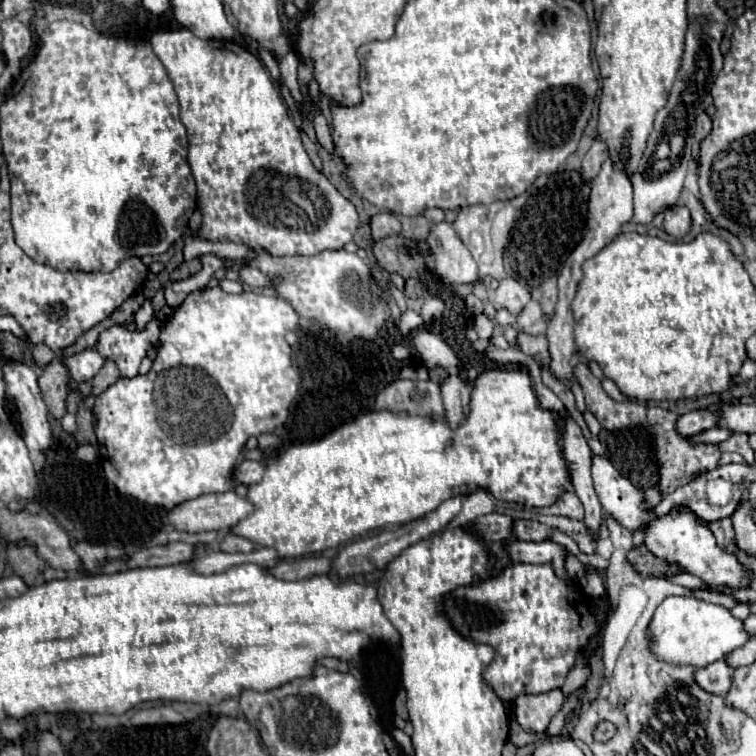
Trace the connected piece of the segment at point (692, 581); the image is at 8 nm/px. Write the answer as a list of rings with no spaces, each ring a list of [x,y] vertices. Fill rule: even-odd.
[[[675,573],[675,575],[669,575],[667,579],[673,581],[673,583],[679,583],[679,585],[685,585],[685,587],[703,587],[703,589],[707,589],[707,587],[703,585],[703,581],[699,581],[699,579],[693,577],[693,575],[687,575],[687,573]]]

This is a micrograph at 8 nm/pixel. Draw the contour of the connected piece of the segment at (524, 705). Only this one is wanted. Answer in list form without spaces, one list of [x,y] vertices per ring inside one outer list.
[[[559,689],[541,695],[523,695],[515,699],[515,718],[519,725],[528,725],[528,730],[544,732],[551,717],[563,705],[563,693]]]

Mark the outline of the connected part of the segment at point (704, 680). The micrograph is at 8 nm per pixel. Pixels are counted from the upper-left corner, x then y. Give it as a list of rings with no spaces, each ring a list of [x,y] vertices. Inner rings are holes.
[[[715,661],[715,665],[707,665],[707,669],[697,669],[695,681],[707,691],[715,695],[727,695],[733,683],[735,667],[727,665],[725,661]]]

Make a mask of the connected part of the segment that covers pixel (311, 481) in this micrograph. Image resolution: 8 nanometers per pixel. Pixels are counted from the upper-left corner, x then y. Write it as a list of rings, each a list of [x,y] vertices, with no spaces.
[[[489,369],[483,371],[481,375],[477,375],[477,379],[473,381],[473,389],[471,389],[471,403],[469,403],[469,413],[465,417],[465,421],[461,425],[457,425],[455,429],[443,419],[435,419],[435,417],[421,417],[421,415],[411,415],[407,411],[395,413],[389,409],[383,411],[369,411],[359,415],[357,419],[341,425],[339,429],[335,429],[333,433],[329,433],[327,437],[319,439],[319,441],[310,441],[304,443],[293,443],[290,447],[284,449],[278,457],[269,463],[269,467],[265,469],[265,477],[261,483],[251,485],[247,499],[255,505],[255,513],[251,513],[249,517],[245,517],[243,521],[239,521],[239,525],[235,525],[233,533],[239,533],[241,537],[247,537],[249,541],[253,541],[259,547],[273,547],[277,549],[277,553],[287,559],[287,557],[301,557],[301,555],[309,555],[309,553],[319,553],[331,547],[339,547],[341,543],[349,543],[351,539],[355,539],[357,535],[363,535],[371,529],[379,529],[385,525],[403,525],[409,521],[415,521],[419,517],[425,517],[427,513],[435,511],[443,501],[457,497],[457,495],[471,495],[479,489],[489,491],[495,499],[499,501],[507,501],[507,503],[521,503],[530,508],[549,507],[553,505],[565,491],[567,485],[571,485],[571,469],[567,459],[563,457],[563,445],[559,443],[559,433],[555,431],[555,421],[549,409],[541,409],[529,379],[529,373],[523,369]]]

